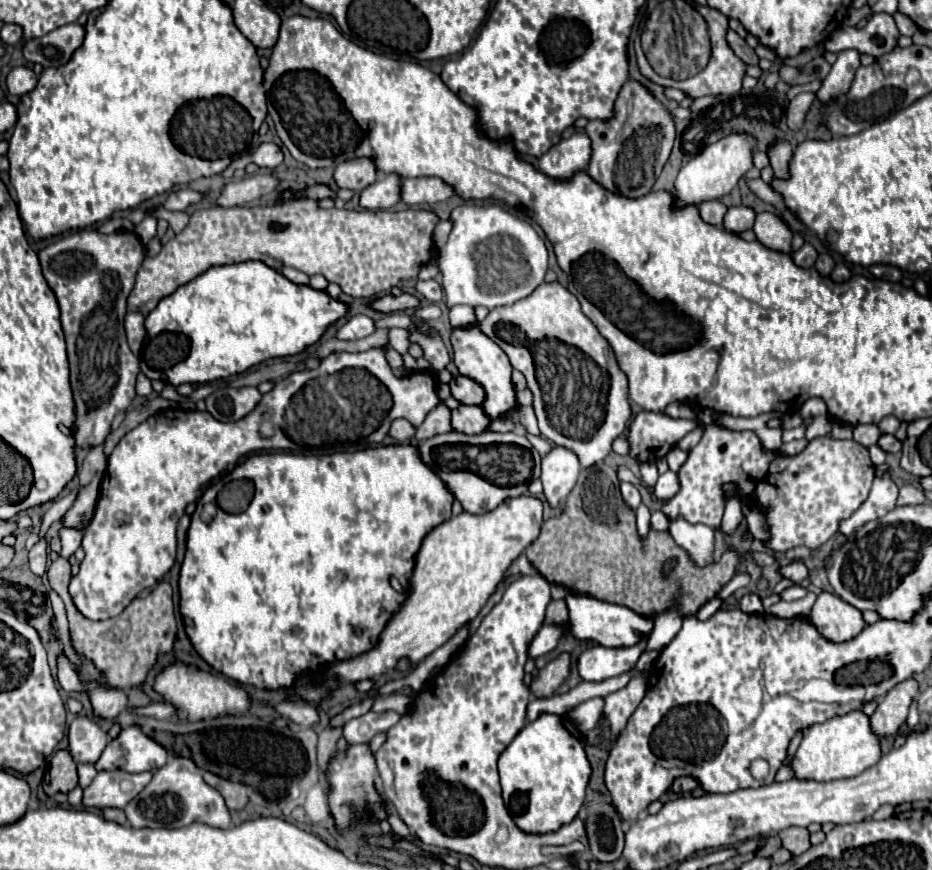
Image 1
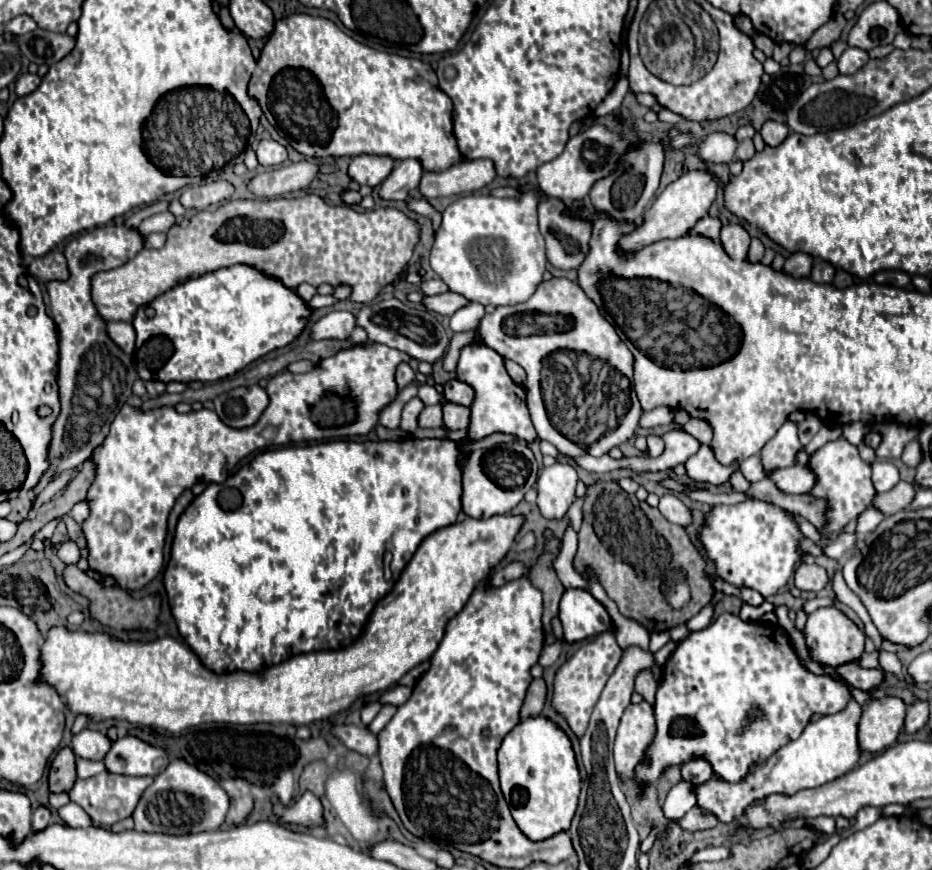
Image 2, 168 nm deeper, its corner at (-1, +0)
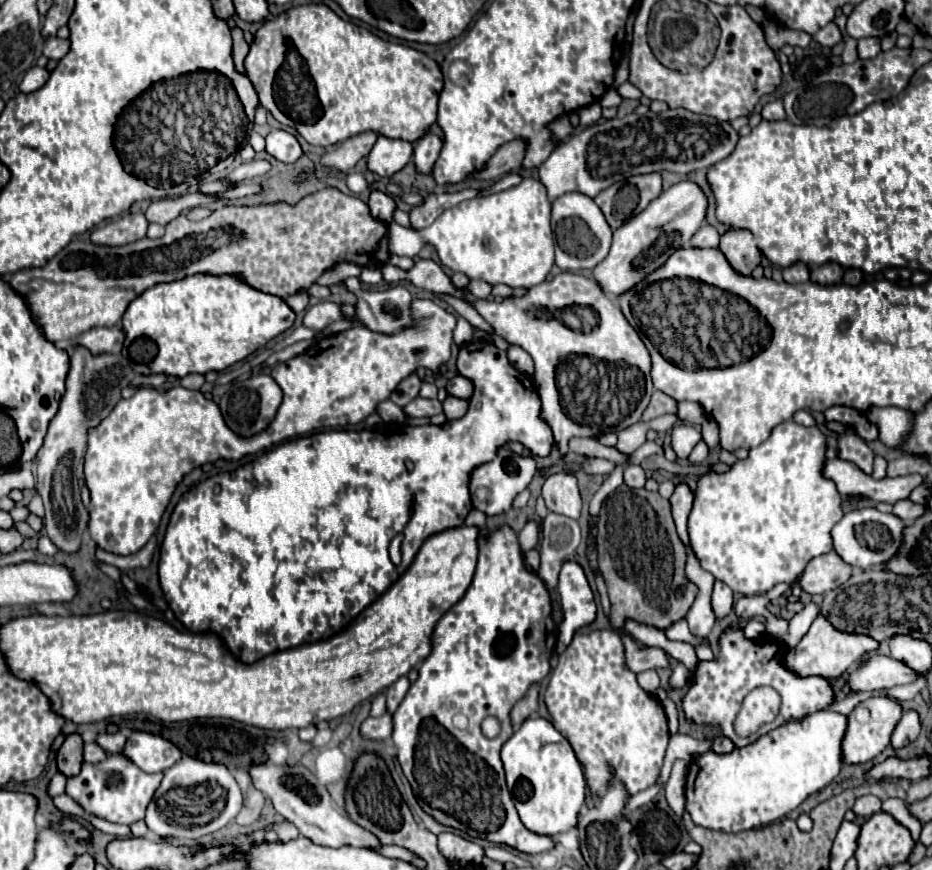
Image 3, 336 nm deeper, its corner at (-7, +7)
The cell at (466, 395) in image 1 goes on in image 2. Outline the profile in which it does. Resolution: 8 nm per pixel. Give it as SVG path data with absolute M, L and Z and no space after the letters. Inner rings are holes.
M449 380L445 384L445 398L447 402L453 402L453 404L461 404L461 406L471 406L473 402L473 388L461 380Z

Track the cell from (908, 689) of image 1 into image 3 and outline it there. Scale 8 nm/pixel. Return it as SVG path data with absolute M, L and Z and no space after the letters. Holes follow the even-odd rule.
M873 695L869 699L861 701L847 717L849 725L847 725L843 745L841 745L845 763L865 763L865 761L871 761L873 757L877 757L891 743L891 735L899 723L899 719L901 719L901 705L887 695Z

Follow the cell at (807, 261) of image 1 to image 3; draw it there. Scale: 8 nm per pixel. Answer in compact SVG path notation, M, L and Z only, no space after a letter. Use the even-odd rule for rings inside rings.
M793 263L783 269L783 279L787 283L805 283L809 281L809 267L805 263Z

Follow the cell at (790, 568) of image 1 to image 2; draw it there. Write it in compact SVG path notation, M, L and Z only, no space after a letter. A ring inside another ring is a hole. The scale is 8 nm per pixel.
M801 562L795 570L795 586L803 592L819 592L829 584L829 574L815 562Z

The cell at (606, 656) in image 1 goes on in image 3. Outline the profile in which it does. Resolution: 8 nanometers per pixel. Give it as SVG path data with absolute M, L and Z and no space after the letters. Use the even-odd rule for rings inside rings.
M603 629L587 635L575 633L571 645L559 655L559 663L545 691L545 703L555 721L553 725L569 739L577 759L585 767L587 783L595 799L599 799L607 789L607 781L611 777L607 771L609 765L615 769L615 777L625 783L629 795L635 795L657 781L669 743L667 717L661 703L645 693L641 687L637 687L635 675L625 667L623 643L615 631Z

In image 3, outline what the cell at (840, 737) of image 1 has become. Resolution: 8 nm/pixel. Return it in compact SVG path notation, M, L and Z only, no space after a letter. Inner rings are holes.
M817 711L807 715L801 723L785 723L783 727L763 735L755 743L733 749L727 755L715 755L711 751L693 759L685 785L685 809L691 813L691 819L709 829L737 833L745 829L753 829L761 823L771 823L775 819L785 817L797 805L801 805L811 793L829 785L843 767L841 757L841 737L845 737L847 717L835 711Z

